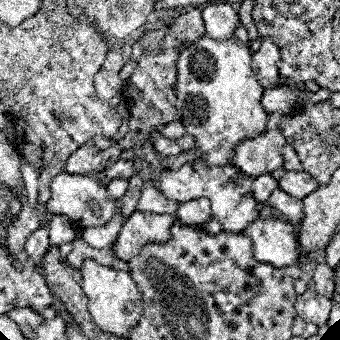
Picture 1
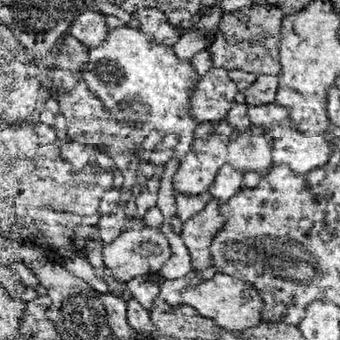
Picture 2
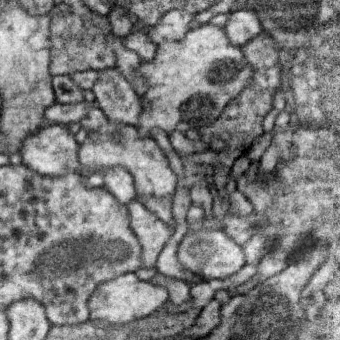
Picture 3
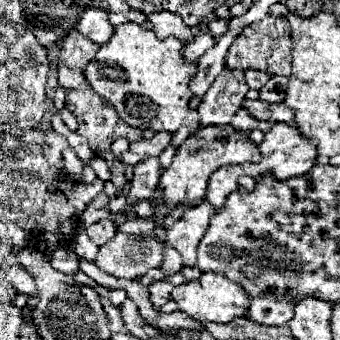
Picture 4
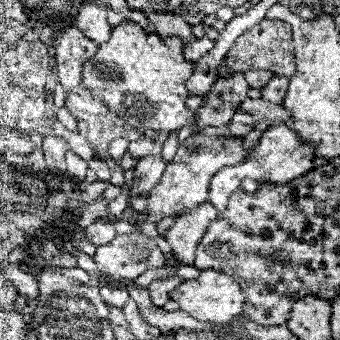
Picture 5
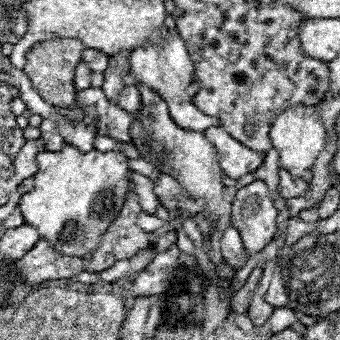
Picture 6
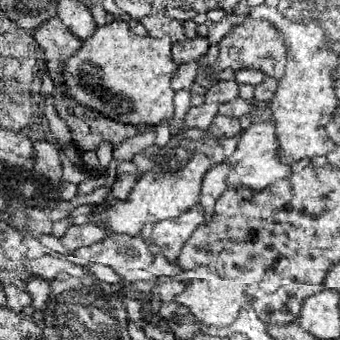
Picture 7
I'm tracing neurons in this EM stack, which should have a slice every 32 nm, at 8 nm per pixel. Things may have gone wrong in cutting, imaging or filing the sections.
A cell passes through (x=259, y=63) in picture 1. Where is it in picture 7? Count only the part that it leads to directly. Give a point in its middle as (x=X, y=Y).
(x=158, y=25)

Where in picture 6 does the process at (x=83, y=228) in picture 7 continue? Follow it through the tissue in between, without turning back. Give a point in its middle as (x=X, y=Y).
(x=232, y=249)

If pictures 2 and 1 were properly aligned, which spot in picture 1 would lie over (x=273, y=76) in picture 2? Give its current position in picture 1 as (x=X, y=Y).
(x=316, y=181)

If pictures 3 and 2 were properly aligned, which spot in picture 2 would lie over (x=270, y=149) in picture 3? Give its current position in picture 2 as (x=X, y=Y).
(x=78, y=149)

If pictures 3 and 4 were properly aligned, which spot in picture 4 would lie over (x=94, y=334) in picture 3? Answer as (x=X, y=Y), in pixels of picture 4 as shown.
(x=245, y=334)

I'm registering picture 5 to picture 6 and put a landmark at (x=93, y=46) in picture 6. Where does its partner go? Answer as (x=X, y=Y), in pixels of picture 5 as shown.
(x=290, y=87)

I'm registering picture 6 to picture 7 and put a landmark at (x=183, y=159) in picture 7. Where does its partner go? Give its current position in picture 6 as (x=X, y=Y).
(x=161, y=145)

